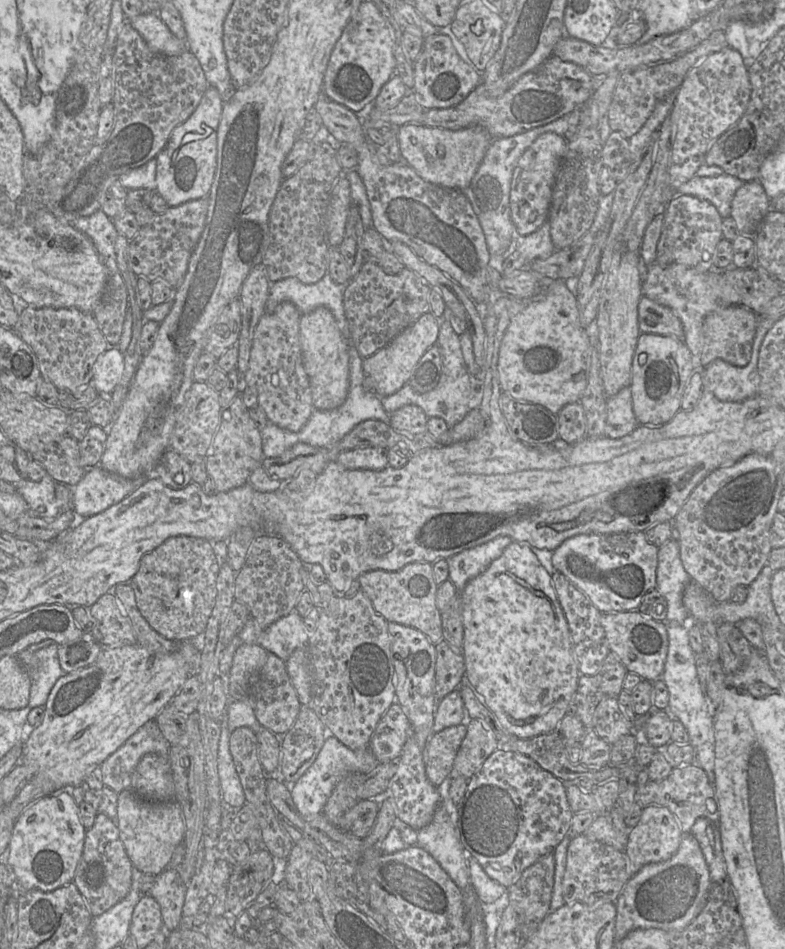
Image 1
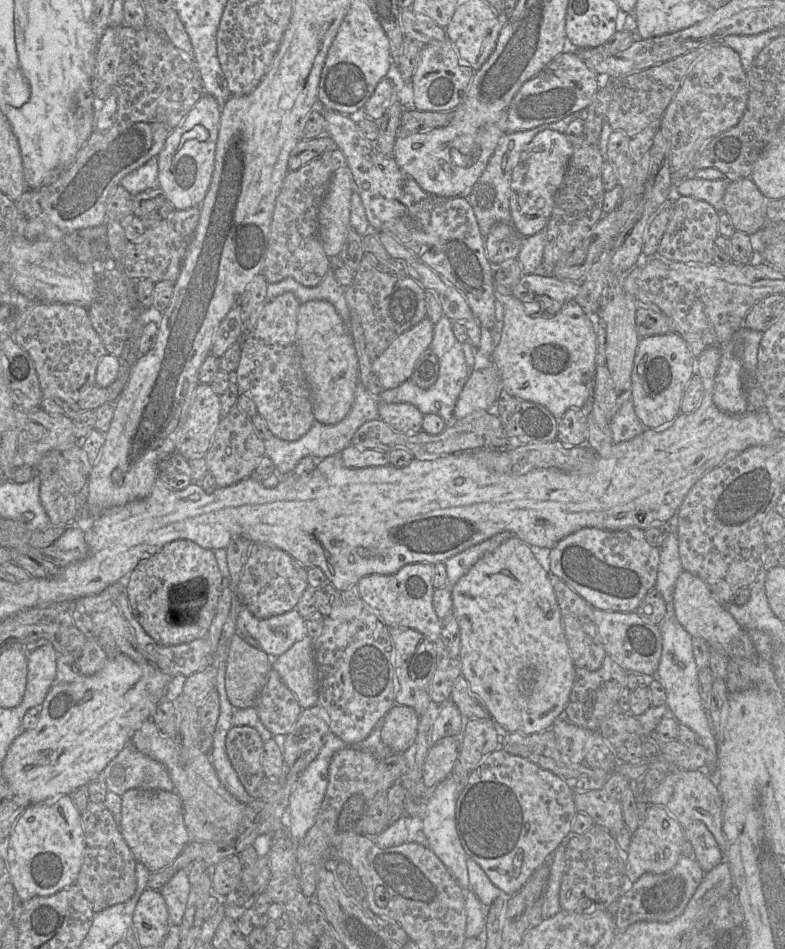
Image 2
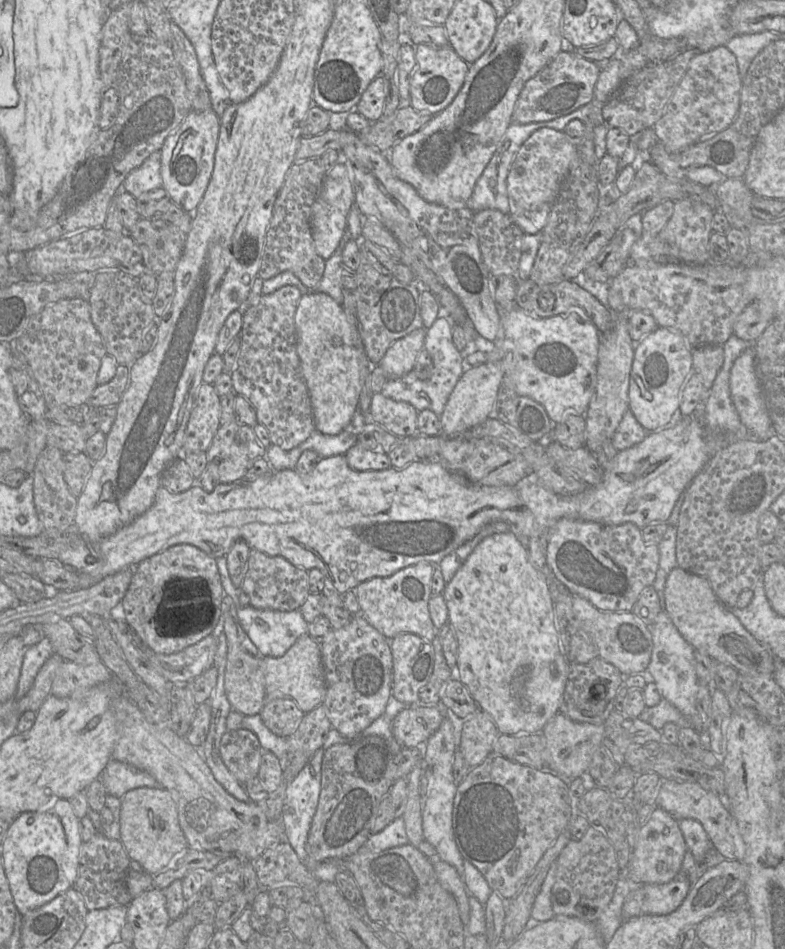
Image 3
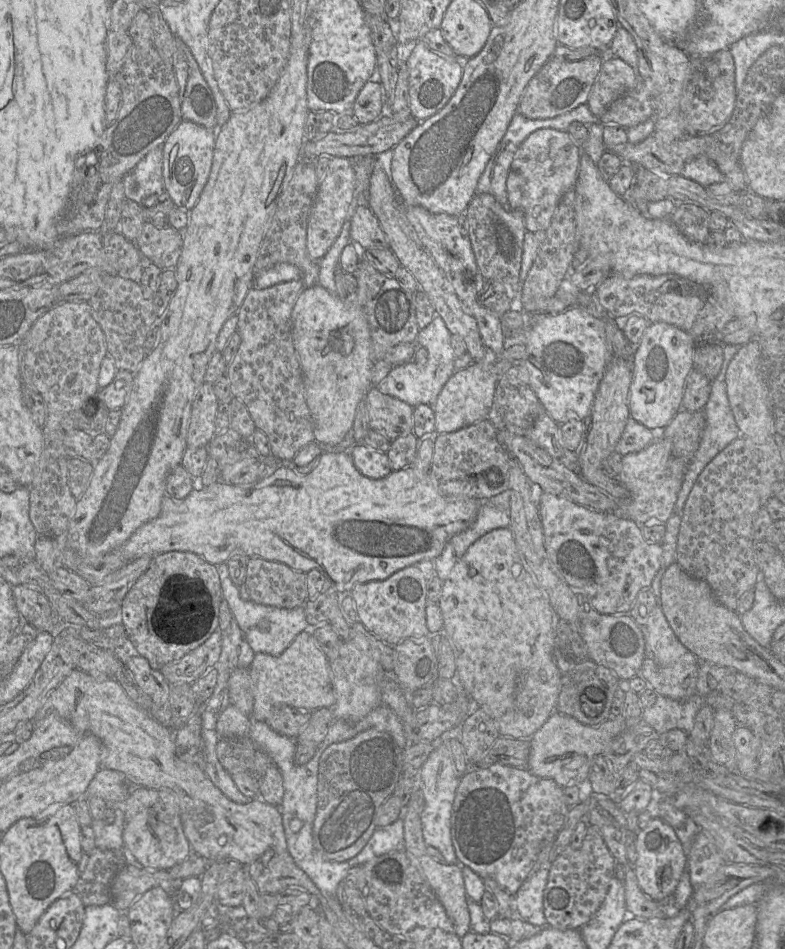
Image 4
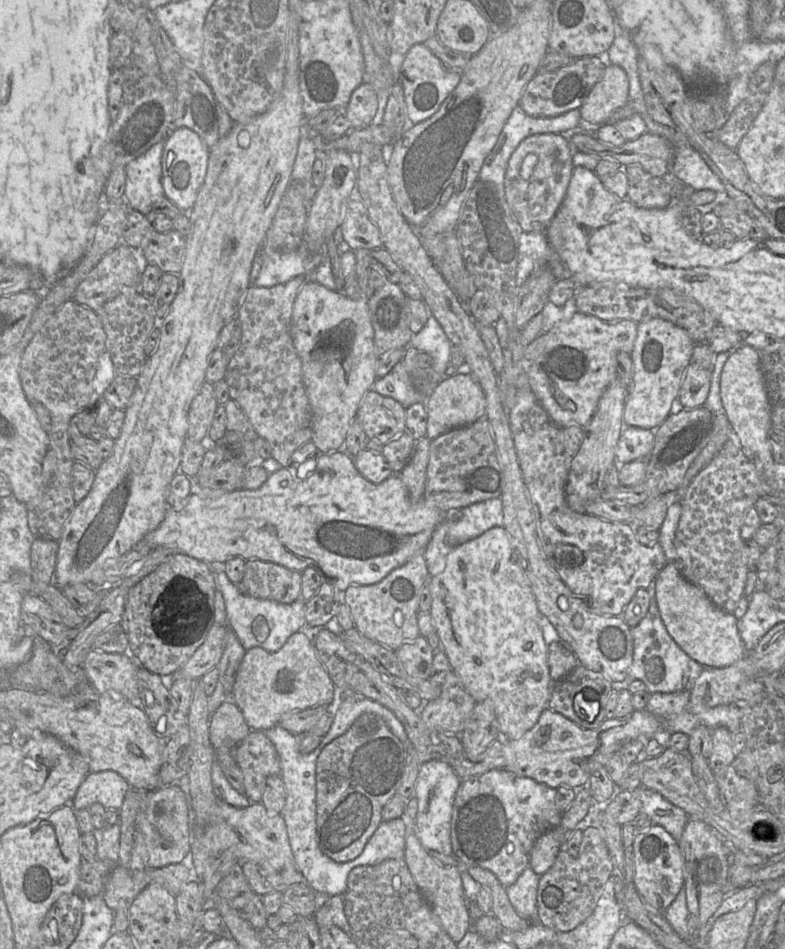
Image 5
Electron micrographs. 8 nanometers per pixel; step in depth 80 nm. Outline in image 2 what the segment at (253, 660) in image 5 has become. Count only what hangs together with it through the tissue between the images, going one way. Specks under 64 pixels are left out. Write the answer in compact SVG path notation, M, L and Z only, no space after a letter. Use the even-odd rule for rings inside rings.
M306 636L285 653L273 658L271 668L294 693L302 709L317 705L318 678L311 638Z

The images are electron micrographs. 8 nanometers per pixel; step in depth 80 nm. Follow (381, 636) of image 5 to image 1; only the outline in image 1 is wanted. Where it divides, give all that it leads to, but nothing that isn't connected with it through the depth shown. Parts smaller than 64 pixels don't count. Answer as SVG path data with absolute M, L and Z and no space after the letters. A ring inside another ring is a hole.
M413 562L398 571L371 570L358 578L361 590L370 599L375 611L387 622L413 627L424 633L434 644L443 639L441 611L436 606L438 585L434 579L433 565Z

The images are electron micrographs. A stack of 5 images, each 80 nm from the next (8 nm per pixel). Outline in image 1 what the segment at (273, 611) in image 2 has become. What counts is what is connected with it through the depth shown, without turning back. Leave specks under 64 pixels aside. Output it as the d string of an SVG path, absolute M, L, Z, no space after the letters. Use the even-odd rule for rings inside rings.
M257 534L243 568L235 579L235 599L245 604L261 629L295 610L305 586L301 576L304 563L290 545L277 535Z

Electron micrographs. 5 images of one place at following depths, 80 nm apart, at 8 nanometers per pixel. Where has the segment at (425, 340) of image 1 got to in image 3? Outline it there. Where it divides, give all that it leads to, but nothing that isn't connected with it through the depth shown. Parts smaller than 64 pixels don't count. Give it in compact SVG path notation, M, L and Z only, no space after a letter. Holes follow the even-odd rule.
M421 327L391 344L377 364L387 379L403 377L414 369L416 358L424 347L425 335L426 329Z

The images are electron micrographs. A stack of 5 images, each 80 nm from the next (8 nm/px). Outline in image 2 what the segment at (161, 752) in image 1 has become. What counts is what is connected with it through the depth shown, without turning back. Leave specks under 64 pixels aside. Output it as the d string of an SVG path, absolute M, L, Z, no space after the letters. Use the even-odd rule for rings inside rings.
M128 742L101 774L108 791L120 797L130 789L173 791L166 767Z

